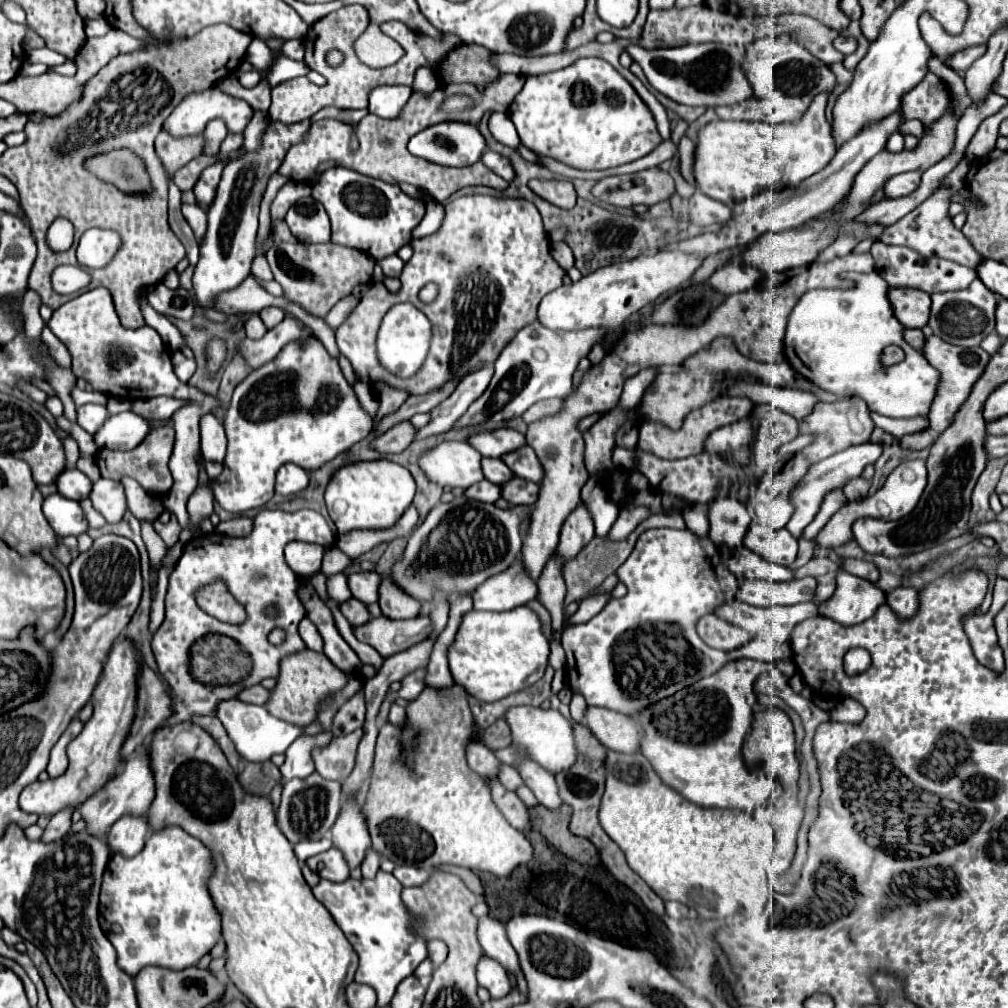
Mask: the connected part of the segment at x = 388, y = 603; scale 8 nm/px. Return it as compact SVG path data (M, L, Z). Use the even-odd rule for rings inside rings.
M392 576L382 578L378 594L380 594L378 604L386 618L404 620L404 618L416 618L420 614L420 602L408 596L404 590L400 590L400 586L396 586Z

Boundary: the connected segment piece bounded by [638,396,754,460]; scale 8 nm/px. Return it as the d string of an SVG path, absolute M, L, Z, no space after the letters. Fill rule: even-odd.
M722 396L722 398L714 400L714 402L710 402L708 406L688 414L688 418L684 420L684 426L678 432L672 432L666 426L656 424L656 422L642 422L640 424L638 448L648 452L648 454L654 454L658 458L664 458L664 460L678 460L678 458L688 458L688 456L700 454L702 446L704 446L704 440L708 438L710 432L714 432L714 430L718 430L718 428L722 428L726 424L732 424L732 422L738 422L738 420L746 418L752 412L752 406L754 404L748 398Z

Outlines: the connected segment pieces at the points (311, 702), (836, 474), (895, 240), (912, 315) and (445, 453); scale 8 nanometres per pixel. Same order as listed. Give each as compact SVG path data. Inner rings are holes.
M304 648L302 652L290 654L288 658L280 660L280 674L266 702L266 710L272 716L294 726L308 726L316 722L316 708L320 700L324 700L330 692L340 690L342 686L346 686L346 674L340 668L336 668L322 652Z
M866 442L866 444L852 446L852 448L848 448L848 450L840 452L840 454L834 454L834 456L830 456L830 458L826 458L826 460L814 464L812 470L810 470L810 474L808 474L808 478L804 478L804 482L800 484L800 490L796 490L796 514L790 518L786 530L788 530L796 540L800 540L804 528L806 528L806 526L814 520L814 516L818 514L818 508L820 508L824 496L826 496L830 490L834 490L834 488L842 488L850 478L860 476L862 470L864 470L864 466L874 464L874 462L880 458L880 454L882 454L882 444Z
M938 190L926 202L922 202L916 210L906 214L900 222L884 228L880 240L888 242L892 246L908 246L908 248L912 248L912 250L916 250L916 252L920 252L924 256L946 258L946 260L958 262L962 266L976 268L976 262L980 262L982 256L978 256L976 250L972 248L972 244L968 242L968 238L964 238L964 234L958 228L954 228L950 216L948 216L950 198L952 198L950 190Z
M890 288L888 300L894 308L894 316L906 328L922 328L928 322L930 294L916 288Z
M440 442L418 456L424 476L442 488L468 488L480 482L482 456L466 442Z

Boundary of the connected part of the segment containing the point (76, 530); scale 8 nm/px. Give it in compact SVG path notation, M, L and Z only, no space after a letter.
M52 494L44 500L42 512L52 526L52 530L62 538L62 536L78 536L86 532L88 522L84 522L84 512L80 510L76 500L68 500L60 494Z

